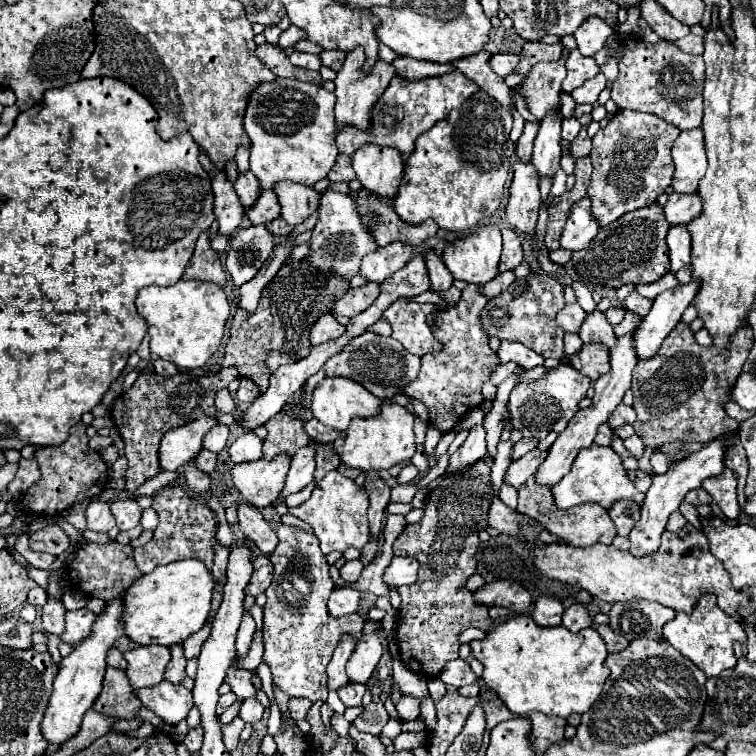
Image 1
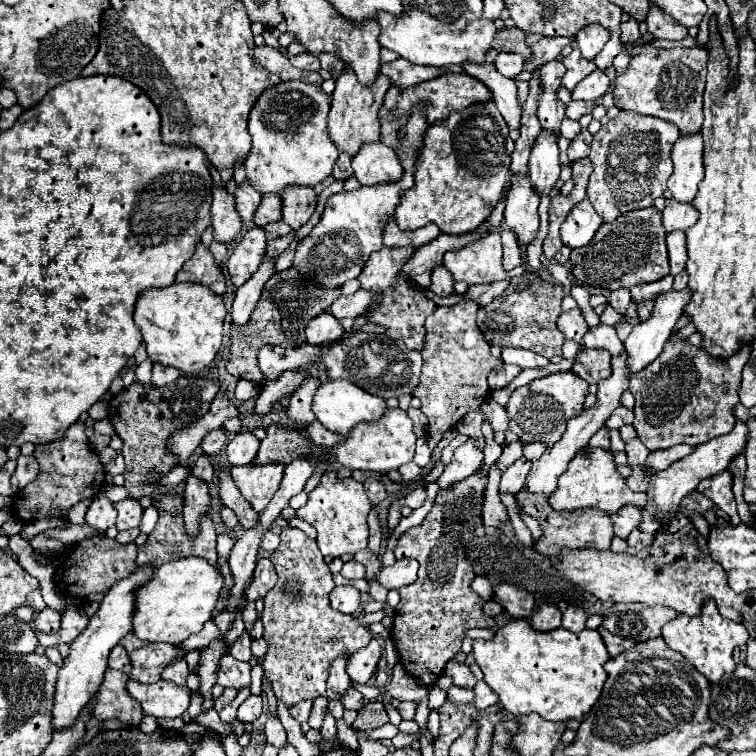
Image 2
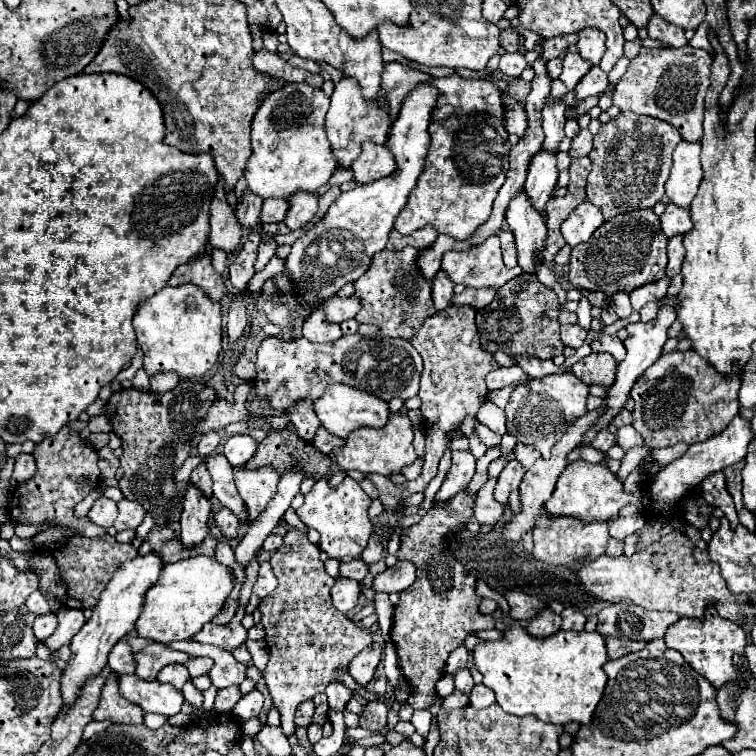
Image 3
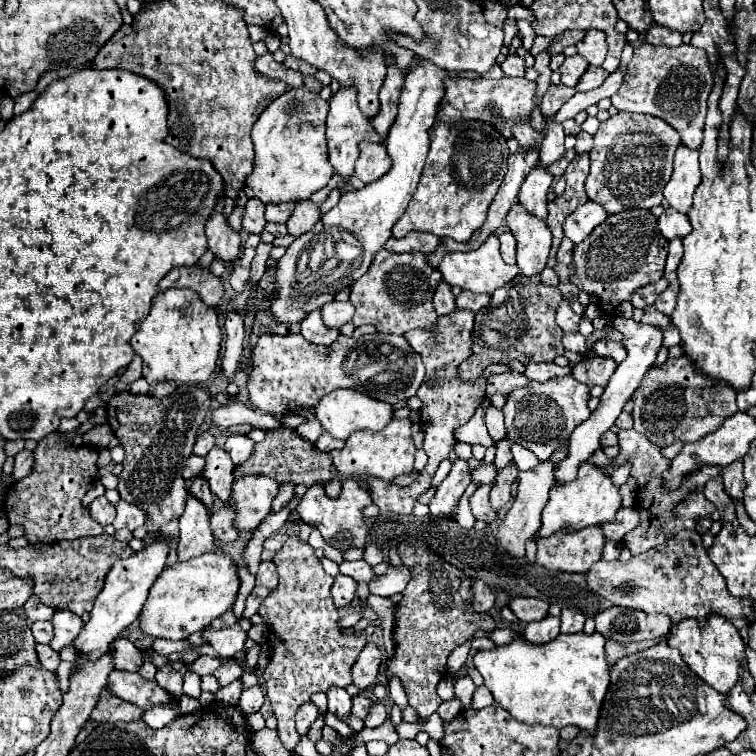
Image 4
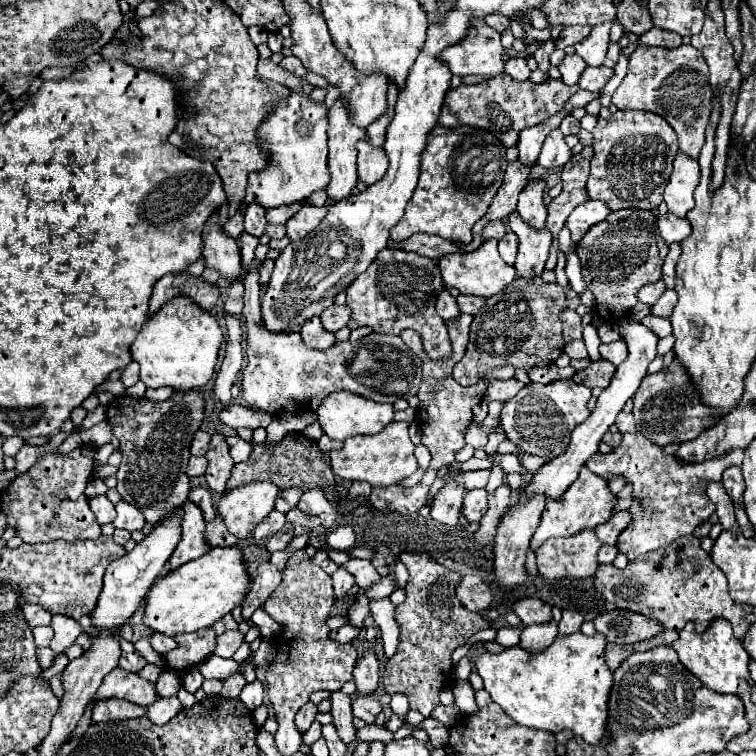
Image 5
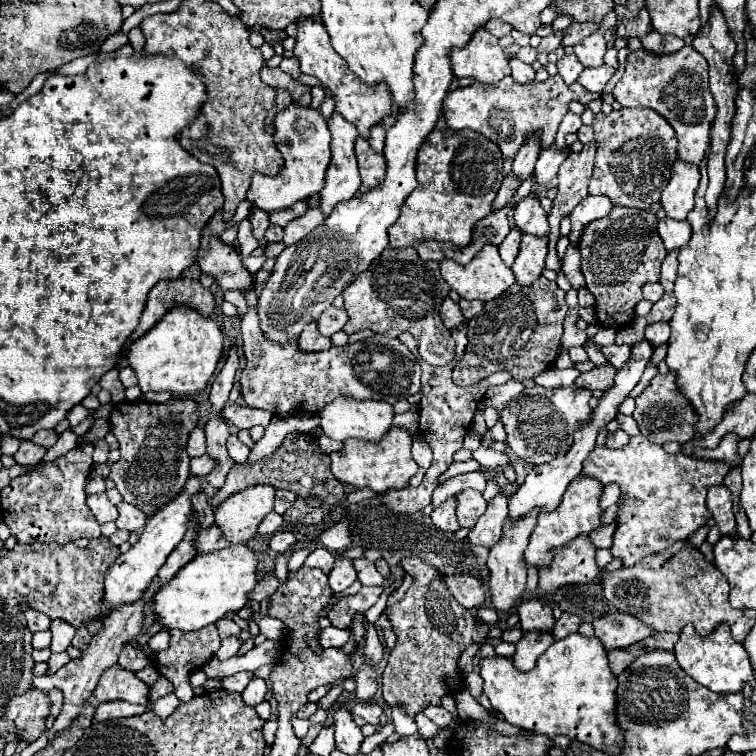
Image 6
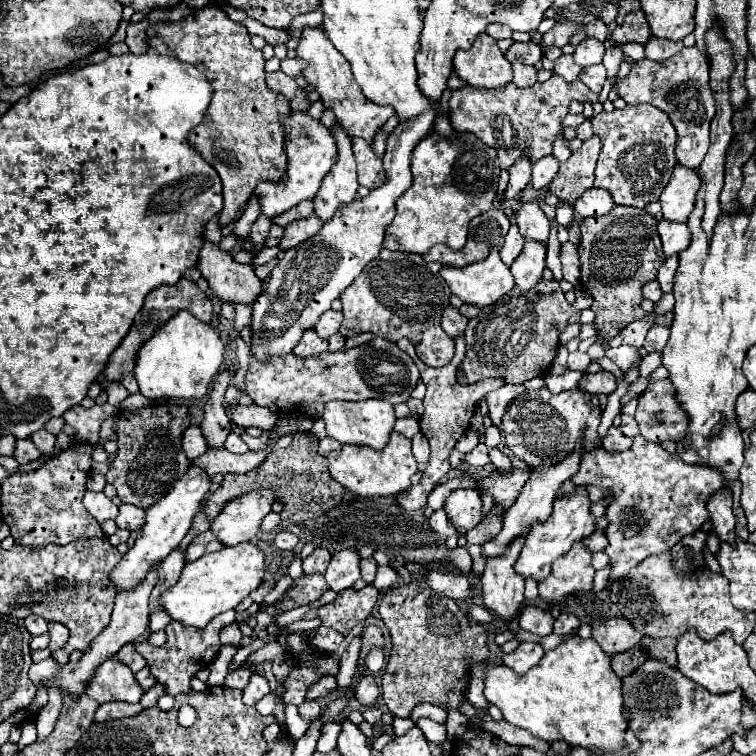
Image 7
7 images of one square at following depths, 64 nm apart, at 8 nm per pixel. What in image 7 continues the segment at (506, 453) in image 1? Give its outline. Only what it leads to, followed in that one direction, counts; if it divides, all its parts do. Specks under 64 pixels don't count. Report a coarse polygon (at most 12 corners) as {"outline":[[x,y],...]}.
{"outline":[[454,490],[444,508],[460,534],[482,520],[478,490]]}

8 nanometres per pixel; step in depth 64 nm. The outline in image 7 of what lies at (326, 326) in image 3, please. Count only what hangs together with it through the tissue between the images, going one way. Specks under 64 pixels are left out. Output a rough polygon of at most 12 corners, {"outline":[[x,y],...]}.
{"outline":[[314,328],[296,344],[296,356],[314,356],[328,350],[328,340]]}

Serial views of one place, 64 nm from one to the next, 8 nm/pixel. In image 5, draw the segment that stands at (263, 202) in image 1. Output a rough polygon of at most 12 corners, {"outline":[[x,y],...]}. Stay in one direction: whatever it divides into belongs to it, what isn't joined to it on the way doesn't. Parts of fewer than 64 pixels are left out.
{"outline":[[286,204],[268,208],[270,224],[286,224],[302,204]]}

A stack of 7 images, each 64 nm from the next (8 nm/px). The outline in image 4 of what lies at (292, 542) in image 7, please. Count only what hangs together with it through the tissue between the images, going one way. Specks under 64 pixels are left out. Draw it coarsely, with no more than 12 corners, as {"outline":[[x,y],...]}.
{"outline":[[286,534],[264,540],[264,548],[276,552],[284,546]]}

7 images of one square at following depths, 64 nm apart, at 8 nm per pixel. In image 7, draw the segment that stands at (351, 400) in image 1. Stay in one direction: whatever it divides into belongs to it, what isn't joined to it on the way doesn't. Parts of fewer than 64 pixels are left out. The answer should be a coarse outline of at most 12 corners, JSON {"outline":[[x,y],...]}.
{"outline":[[386,400],[324,408],[326,434],[340,444],[384,448],[394,430]]}

